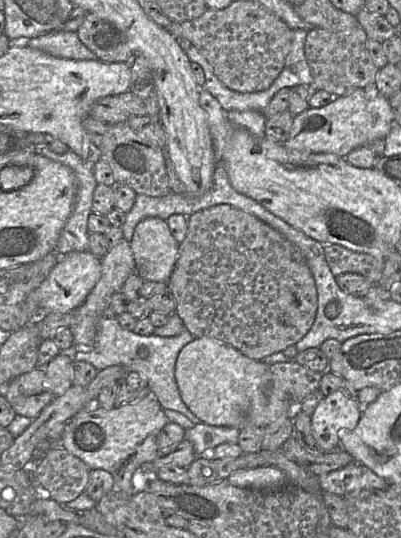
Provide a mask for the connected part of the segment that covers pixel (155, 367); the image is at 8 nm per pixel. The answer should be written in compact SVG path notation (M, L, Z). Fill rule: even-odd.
M109 306L104 310L98 321L92 350L89 352L76 351L73 361L88 362L98 371L119 365L129 372L139 373L147 381L147 387L156 396L163 409L177 411L196 425L202 422L183 402L175 380L175 365L178 354L185 345L195 338L186 328L174 337L161 337L154 334L144 336L125 330L121 327L118 316Z

